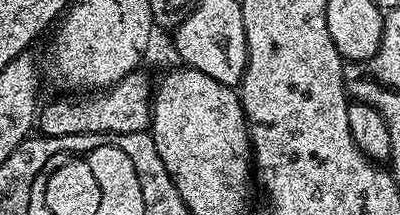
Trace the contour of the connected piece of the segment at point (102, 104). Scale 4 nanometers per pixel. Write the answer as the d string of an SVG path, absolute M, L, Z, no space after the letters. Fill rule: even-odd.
M134 71L125 76L122 81L110 85L100 91L90 92L88 95L65 95L59 101L53 101L42 108L39 113L39 129L46 137L66 137L72 133L90 135L93 133L108 133L110 135L131 135L146 132L153 124L153 94L154 82L142 71Z

